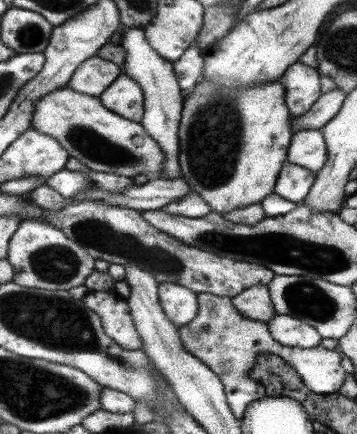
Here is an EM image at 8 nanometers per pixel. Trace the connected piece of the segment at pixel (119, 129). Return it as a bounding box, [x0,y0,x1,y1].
[31,86,165,178]

